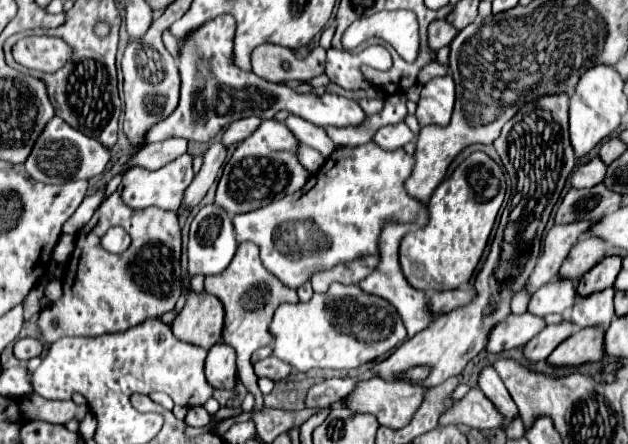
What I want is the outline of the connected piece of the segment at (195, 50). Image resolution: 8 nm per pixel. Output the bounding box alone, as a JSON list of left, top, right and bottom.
[145,16,359,144]

